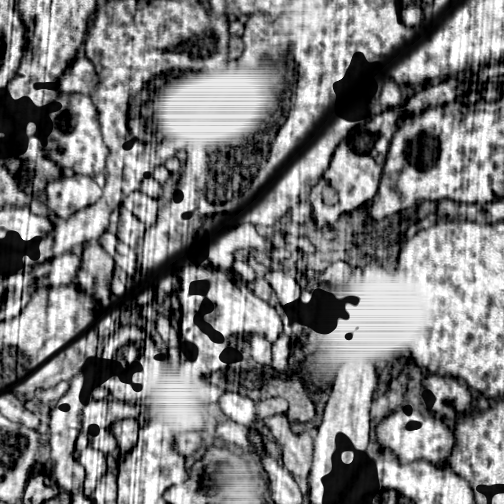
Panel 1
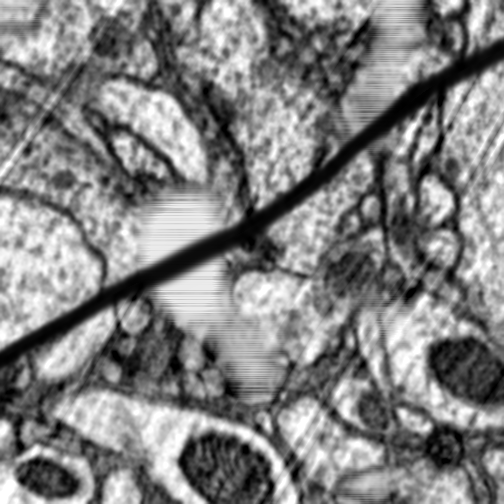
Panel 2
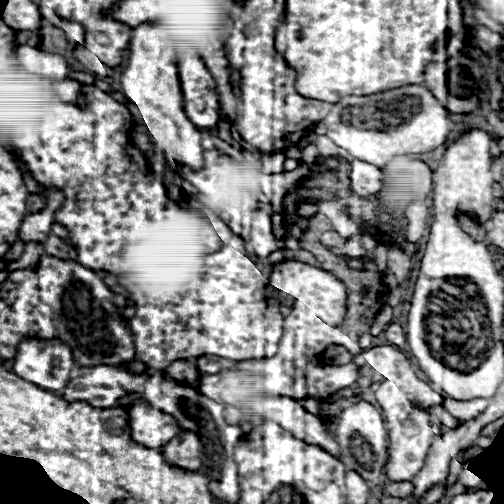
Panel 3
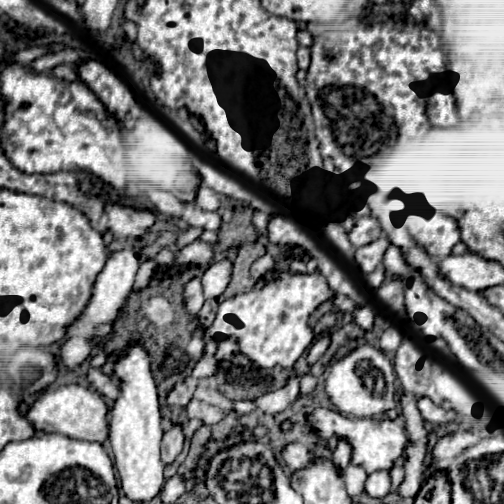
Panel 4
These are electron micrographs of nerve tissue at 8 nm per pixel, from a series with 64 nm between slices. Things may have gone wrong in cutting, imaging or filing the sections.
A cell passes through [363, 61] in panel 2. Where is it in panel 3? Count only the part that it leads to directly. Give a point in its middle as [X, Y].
[34, 252]

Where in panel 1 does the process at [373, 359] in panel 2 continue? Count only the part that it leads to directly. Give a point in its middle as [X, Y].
[297, 81]

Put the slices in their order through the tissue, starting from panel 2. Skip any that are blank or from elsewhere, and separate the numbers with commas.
2, 3, 4, 1

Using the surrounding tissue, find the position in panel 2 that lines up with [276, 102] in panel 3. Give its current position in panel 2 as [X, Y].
[123, 244]

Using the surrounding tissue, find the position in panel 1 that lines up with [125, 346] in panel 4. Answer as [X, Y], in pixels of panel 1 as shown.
[363, 366]

